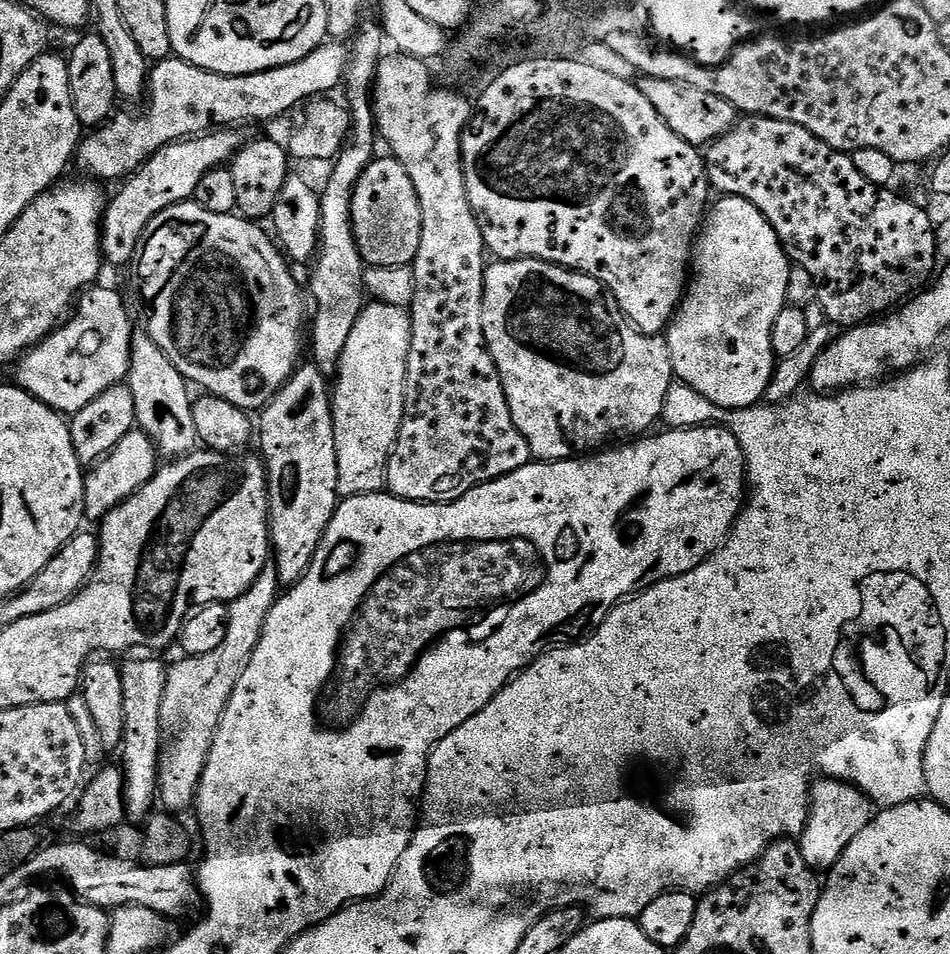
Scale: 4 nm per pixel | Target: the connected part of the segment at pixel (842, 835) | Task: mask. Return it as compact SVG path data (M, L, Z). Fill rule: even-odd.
M816 778L808 793L808 826L804 835L799 837L800 853L806 858L806 866L814 870L830 870L842 858L846 846L862 834L874 815L874 805L863 792L859 792L853 784L845 784L843 780Z

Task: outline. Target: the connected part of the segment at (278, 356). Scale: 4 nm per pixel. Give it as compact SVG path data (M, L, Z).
M185 202L175 204L162 214L158 214L149 222L140 237L140 249L134 260L134 269L136 276L140 279L140 296L148 303L148 327L147 333L159 345L165 356L174 364L178 371L188 382L198 387L204 388L205 393L221 396L226 402L230 402L236 408L245 410L263 409L265 404L280 393L280 388L292 377L298 365L301 363L300 347L306 344L306 328L304 332L304 315L309 315L310 308L306 303L306 292L300 289L300 284L296 281L296 276L292 273L293 265L290 263L287 255L278 247L277 241L271 235L268 236L259 228L259 223L251 219L245 219L240 214L227 216L226 214L214 214L206 210L200 204L195 202Z

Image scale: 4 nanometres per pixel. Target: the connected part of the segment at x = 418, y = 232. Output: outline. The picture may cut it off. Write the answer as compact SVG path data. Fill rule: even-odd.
M394 158L387 159L373 159L352 191L352 229L358 250L370 268L409 266L416 259L422 242L422 206L418 202L414 182L410 182L406 166Z

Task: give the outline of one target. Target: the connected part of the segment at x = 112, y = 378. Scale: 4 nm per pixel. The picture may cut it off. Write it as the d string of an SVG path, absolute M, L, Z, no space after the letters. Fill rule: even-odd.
M89 287L77 299L74 311L67 317L66 322L61 323L41 344L29 348L15 365L15 383L46 406L53 408L55 412L71 414L82 410L82 406L94 402L94 398L98 398L102 390L110 390L110 386L125 383L128 379L134 335L132 316L128 313L123 298L114 289L100 287Z

